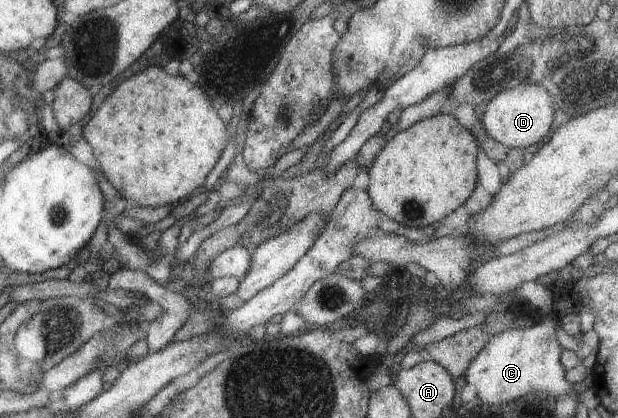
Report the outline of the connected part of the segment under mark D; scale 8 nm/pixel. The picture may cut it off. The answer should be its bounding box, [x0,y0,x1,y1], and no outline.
[480,83,553,149]

